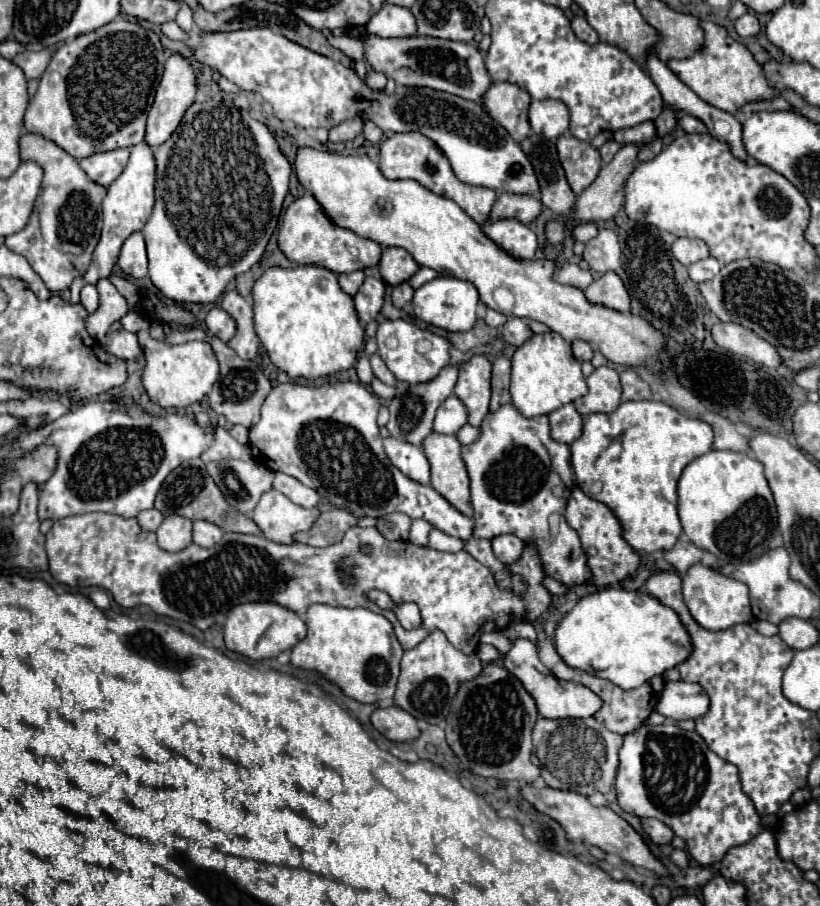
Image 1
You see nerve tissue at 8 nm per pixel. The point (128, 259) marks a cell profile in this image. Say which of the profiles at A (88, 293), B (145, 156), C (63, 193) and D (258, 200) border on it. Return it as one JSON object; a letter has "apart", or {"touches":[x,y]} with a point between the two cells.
{"A":"apart","B":{"touches":[124,241]},"C":"apart","D":{"touches":[146,252]}}

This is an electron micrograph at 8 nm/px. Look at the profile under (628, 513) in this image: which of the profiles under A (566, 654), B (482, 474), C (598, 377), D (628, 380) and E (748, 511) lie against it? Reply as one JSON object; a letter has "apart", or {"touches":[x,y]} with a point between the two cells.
{"A":"apart","B":{"touches":[571,465]},"C":{"touches":[603,412]},"D":{"touches":[637,400]},"E":{"touches":[676,488]}}

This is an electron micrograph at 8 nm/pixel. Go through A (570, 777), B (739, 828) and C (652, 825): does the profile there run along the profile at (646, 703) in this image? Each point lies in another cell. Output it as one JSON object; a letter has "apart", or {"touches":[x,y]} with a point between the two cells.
{"A":{"touches":[606,727]},"B":{"touches":[636,729]},"C":"apart"}

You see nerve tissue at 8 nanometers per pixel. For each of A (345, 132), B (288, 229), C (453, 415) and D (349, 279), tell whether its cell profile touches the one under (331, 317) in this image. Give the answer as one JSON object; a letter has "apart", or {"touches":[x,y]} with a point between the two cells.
{"A":"apart","B":{"touches":[318,266]},"C":"apart","D":{"touches":[341,288]}}

